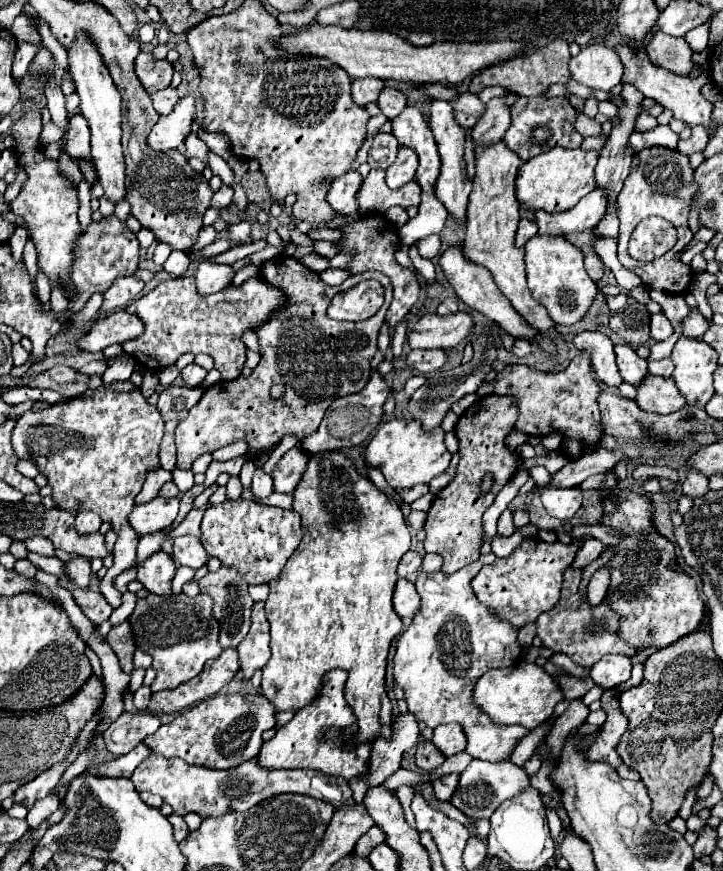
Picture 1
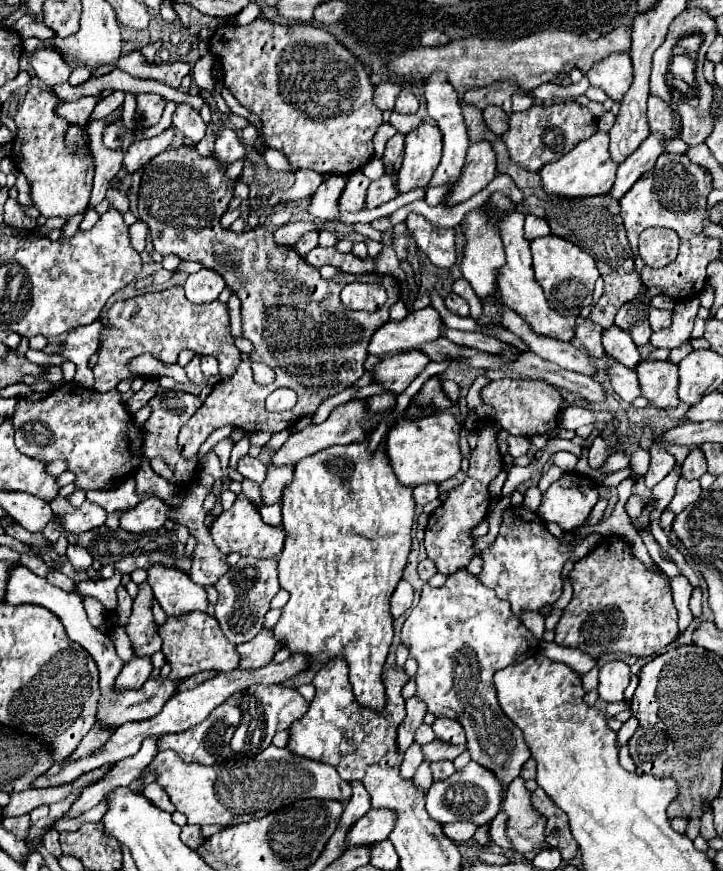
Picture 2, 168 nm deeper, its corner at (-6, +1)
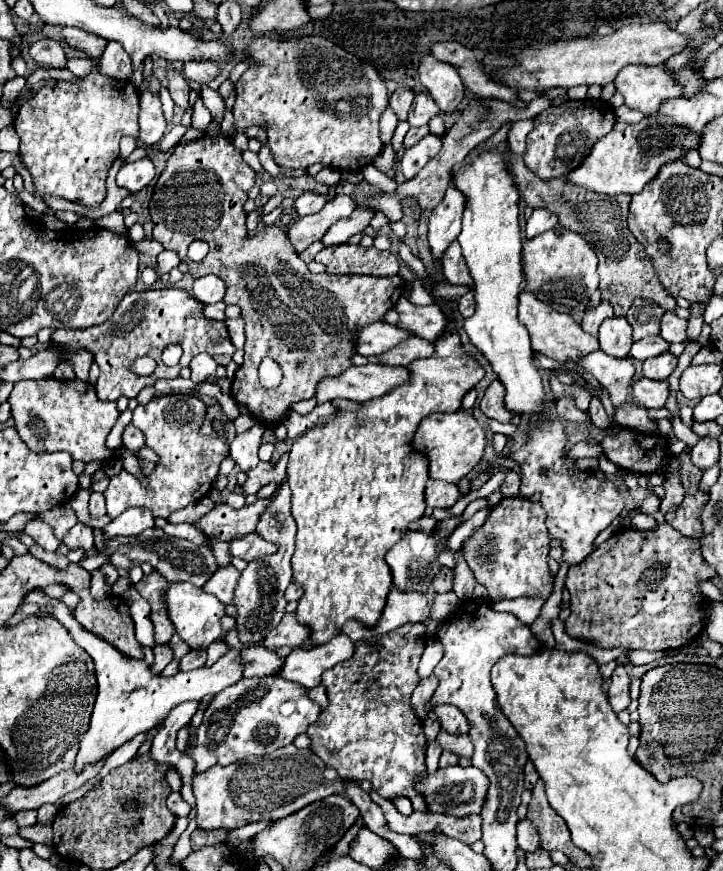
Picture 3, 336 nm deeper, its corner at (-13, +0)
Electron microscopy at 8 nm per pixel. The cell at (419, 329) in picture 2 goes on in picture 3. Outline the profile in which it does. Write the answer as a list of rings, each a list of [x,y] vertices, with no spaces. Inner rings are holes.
[[[372,322],[372,324],[364,326],[364,330],[360,330],[360,334],[356,334],[356,354],[366,356],[366,358],[374,358],[410,336],[412,336],[410,332],[400,330],[392,324]]]

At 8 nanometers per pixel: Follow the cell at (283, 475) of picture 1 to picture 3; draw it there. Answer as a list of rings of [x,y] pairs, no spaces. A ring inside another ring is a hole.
[[[262,498],[252,506],[244,506],[240,510],[230,508],[228,504],[214,506],[208,514],[204,514],[194,526],[206,536],[222,542],[232,542],[232,538],[240,538],[244,534],[254,532],[260,514],[264,512],[268,500]]]

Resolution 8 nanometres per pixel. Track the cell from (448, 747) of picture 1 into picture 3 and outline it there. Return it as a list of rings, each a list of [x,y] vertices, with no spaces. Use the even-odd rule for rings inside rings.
[[[438,706],[434,710],[440,718],[440,726],[450,734],[468,734],[468,720],[456,706]]]

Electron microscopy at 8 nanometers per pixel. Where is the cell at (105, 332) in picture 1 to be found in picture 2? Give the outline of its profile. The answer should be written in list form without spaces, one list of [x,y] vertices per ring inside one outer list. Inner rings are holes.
[[[101,319],[93,321],[91,325],[77,327],[67,335],[65,345],[59,349],[63,357],[67,357],[77,365],[77,373],[73,381],[81,387],[93,389],[93,371],[89,369],[89,357],[99,349],[103,331],[105,331],[105,325]]]

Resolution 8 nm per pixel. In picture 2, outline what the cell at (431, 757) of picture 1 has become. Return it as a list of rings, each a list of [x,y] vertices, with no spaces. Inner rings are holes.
[[[435,739],[435,741],[431,741],[431,743],[427,743],[427,745],[423,745],[421,747],[423,749],[423,755],[425,755],[425,761],[429,761],[429,763],[433,763],[433,761],[445,761],[445,759],[449,759],[449,761],[453,761],[459,753],[463,753],[467,747],[465,745],[449,745],[449,743],[445,743],[445,741],[439,741],[439,739]]]

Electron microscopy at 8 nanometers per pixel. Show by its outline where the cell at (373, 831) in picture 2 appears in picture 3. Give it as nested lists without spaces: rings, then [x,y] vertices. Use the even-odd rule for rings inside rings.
[[[374,790],[370,794],[370,798],[374,802],[382,802],[384,816],[388,820],[390,830],[394,830],[394,832],[414,836],[416,832],[422,832],[422,830],[438,830],[438,832],[442,832],[446,836],[452,836],[452,838],[456,838],[464,844],[474,844],[474,842],[480,840],[480,816],[478,814],[456,818],[456,816],[450,816],[450,814],[414,812],[412,816],[406,818],[392,806],[390,800],[380,798]]]

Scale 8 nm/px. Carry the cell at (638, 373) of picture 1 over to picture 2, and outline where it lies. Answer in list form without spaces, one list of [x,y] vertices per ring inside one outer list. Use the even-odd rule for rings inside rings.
[[[617,325],[603,331],[603,347],[625,367],[635,369],[641,361],[641,355],[637,351],[637,345],[633,345],[633,339],[623,329],[617,329]]]

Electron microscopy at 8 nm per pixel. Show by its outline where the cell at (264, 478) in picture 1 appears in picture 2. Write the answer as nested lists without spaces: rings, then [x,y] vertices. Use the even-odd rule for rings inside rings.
[[[243,457],[243,461],[239,461],[239,473],[251,481],[255,481],[257,485],[261,485],[265,481],[265,475],[267,475],[267,467],[265,463],[261,463],[259,459],[249,459],[249,457]]]

